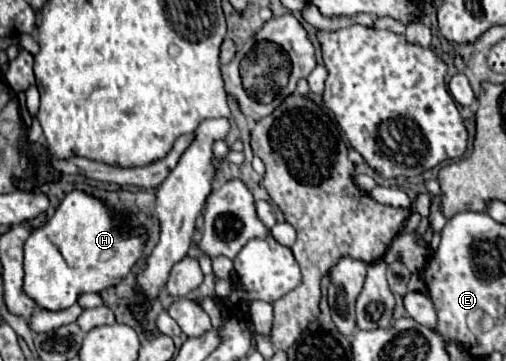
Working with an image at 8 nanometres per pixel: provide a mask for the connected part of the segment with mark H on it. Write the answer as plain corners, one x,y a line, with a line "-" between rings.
72,191
46,225
34,229
26,239
22,289
34,299
38,309
68,309
82,293
100,293
106,287
116,285
140,259
144,241
142,229
128,233
102,201
82,191

